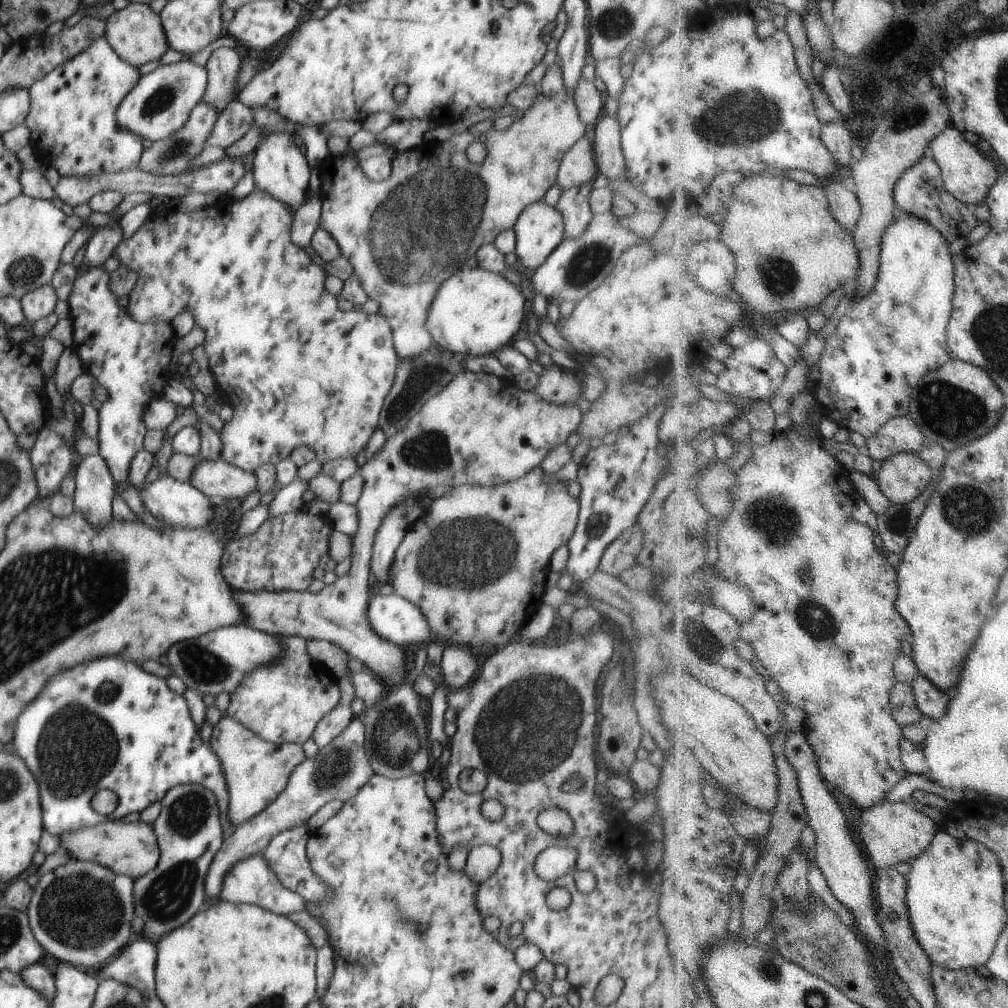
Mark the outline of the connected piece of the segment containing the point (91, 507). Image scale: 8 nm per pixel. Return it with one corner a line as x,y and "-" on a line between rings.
86,455
74,468
73,506
89,525
102,531
113,521
116,482
102,455

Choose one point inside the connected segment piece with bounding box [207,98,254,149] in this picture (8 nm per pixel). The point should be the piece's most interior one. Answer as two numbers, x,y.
236,119

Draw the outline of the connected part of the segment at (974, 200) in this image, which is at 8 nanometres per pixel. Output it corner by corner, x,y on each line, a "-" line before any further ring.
950,126
933,140
931,148
942,167
946,188
958,200
964,201
971,207
986,202
992,189
1004,174
1004,170
1001,171
1003,167
998,167
996,160
984,155
976,144
968,142
964,133
956,126

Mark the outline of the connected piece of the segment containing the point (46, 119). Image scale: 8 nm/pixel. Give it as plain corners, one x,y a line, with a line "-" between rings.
105,36
94,39
84,50
81,50
74,58
67,60
63,65
57,66
54,70
51,70
44,78
38,79
35,83
32,83
32,86
29,88
29,97
31,100
31,105
29,108
28,116
23,122
24,125
30,130
30,147
34,150
37,158
41,154
46,153
46,160
48,164
53,166
58,171
60,176
77,176
77,177
91,177
92,175
97,175
104,173
106,171
125,171
126,169
136,169
137,164
140,158
140,155
143,151
142,141
140,136
132,131
126,130
124,127
121,127
117,121
117,110
118,105
121,104
122,100
126,98
126,95
138,84
140,77
139,67
132,66
129,62
124,62
114,49
110,46
110,43
107,41

